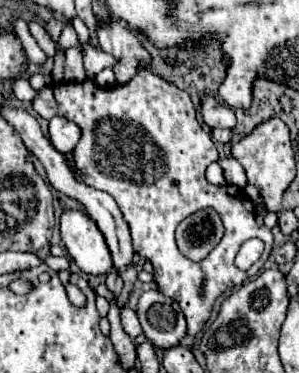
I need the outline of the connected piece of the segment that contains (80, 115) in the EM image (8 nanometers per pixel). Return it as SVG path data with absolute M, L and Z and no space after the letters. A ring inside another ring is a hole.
M142 69L130 83L112 87L98 87L90 79L84 83L52 83L38 91L32 105L42 119L60 115L80 127L82 137L74 147L74 167L86 185L106 191L118 203L130 225L134 251L154 265L154 279L162 295L178 301L182 307L188 327L180 345L192 351L196 335L210 319L216 299L262 269L272 251L272 233L268 227L256 225L254 205L242 187L216 187L206 181L206 167L218 159L218 151L196 121L190 95ZM208 207L218 211L224 237L204 261L192 263L178 251L174 231L184 217ZM254 237L264 241L264 253L248 271L240 271L234 265L234 257L240 245ZM202 279L206 281L204 295L200 295Z

